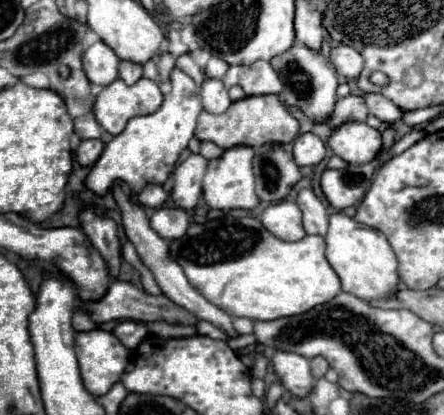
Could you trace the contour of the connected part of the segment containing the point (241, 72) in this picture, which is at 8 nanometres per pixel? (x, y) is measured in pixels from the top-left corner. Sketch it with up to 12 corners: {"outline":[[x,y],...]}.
{"outline":[[268,61],[230,67],[226,89],[240,85],[246,95],[282,91],[282,81]]}

